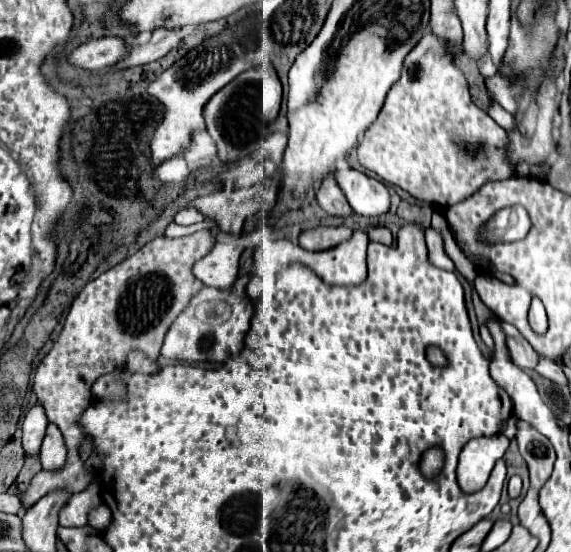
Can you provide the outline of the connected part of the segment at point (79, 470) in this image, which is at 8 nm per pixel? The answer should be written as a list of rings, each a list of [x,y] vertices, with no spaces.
[[[200,230],[178,238],[160,237],[163,241],[147,243],[147,247],[139,249],[135,255],[127,257],[83,287],[71,305],[57,341],[39,363],[33,389],[45,407],[47,419],[61,429],[69,453],[61,471],[39,471],[29,481],[29,489],[21,495],[23,511],[17,513],[19,517],[23,517],[29,507],[51,491],[81,493],[87,489],[93,475],[81,467],[77,455],[77,447],[85,439],[77,419],[79,413],[89,407],[93,381],[101,375],[121,371],[129,349],[139,349],[151,359],[157,359],[171,323],[203,287],[203,283],[191,275],[191,267],[197,259],[211,251],[211,231]]]

